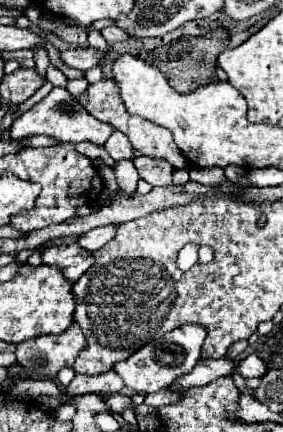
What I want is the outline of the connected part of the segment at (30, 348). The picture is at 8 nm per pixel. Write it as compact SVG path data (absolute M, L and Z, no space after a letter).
M72 323L64 333L44 335L18 343L16 359L22 367L38 375L54 377L62 367L72 367L84 343L86 339L82 329L76 323Z

